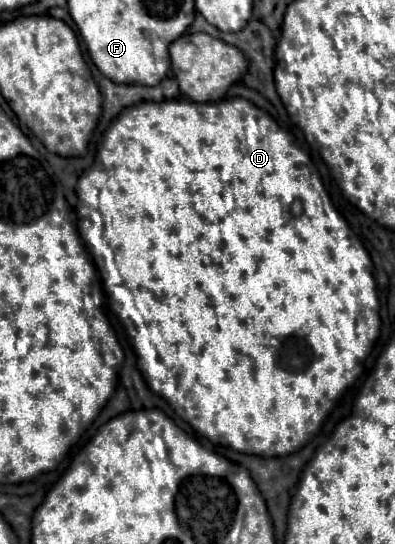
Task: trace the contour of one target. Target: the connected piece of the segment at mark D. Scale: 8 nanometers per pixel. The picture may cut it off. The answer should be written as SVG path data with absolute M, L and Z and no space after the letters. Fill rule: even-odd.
M243 97L223 99L217 103L165 99L159 103L141 101L137 105L125 107L105 131L93 167L87 169L77 183L78 232L103 279L103 293L107 297L106 301L109 301L111 311L115 311L115 315L121 319L131 337L137 355L137 365L147 385L157 395L165 397L175 409L175 413L183 421L187 421L199 435L207 437L215 445L225 445L239 453L279 457L299 451L317 433L319 423L325 419L339 395L361 375L361 363L369 355L371 345L379 335L379 301L375 293L371 257L361 245L359 237L351 231L347 221L337 215L337 209L333 207L327 191L319 187L315 191L315 185L311 183L313 175L315 169L311 165L311 159L303 149L295 145L293 135L283 131L265 111L261 111L251 101ZM295 199L299 199L303 205L303 213L299 217L291 213L291 205Z

